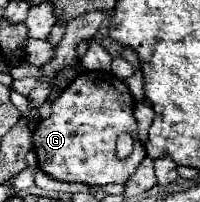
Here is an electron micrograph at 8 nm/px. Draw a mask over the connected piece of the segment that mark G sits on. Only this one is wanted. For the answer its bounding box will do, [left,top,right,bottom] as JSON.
[34,72,146,186]

